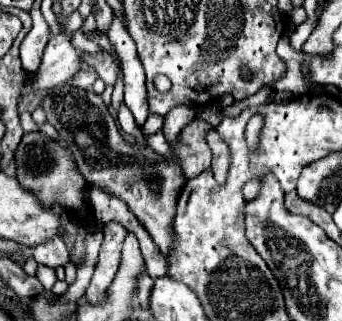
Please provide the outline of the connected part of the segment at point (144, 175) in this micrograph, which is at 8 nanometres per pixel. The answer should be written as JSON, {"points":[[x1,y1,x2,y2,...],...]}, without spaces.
{"points":[[61,86,51,90,51,94,43,100,43,106,49,106,49,110,45,110,47,122,53,124,59,132,59,138,65,140,87,184,97,186,103,192,123,200,129,206,129,210,137,216,137,220,145,226,145,230,151,234,153,242,159,246,163,256,169,260,171,248,177,242,177,234,173,232,177,196,187,182,181,170,179,156,175,152,177,140,169,144,169,158,157,154,149,144,137,148,135,142,127,142,121,136,115,118,111,116,109,108,103,104,103,98,99,94,79,90,73,86]]}

